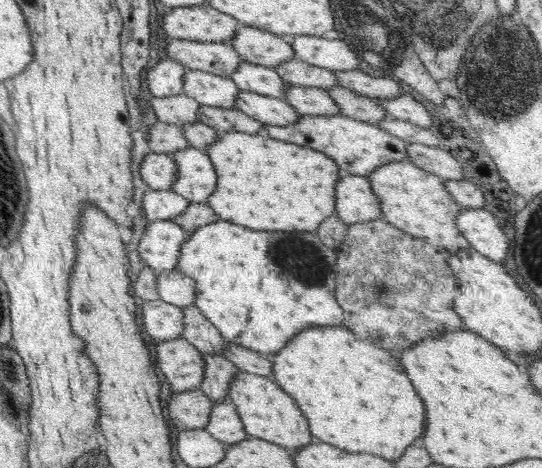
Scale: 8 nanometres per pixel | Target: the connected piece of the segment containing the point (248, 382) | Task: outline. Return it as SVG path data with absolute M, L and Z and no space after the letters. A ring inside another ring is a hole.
M242 371L235 374L235 378L231 380L228 402L235 406L235 411L239 413L244 424L245 433L251 439L271 442L291 452L315 442L313 435L309 434L309 423L297 408L297 403L274 382L273 378Z

